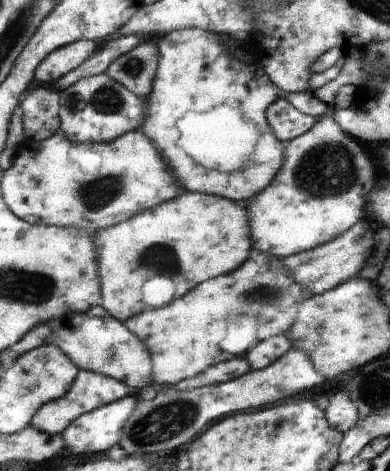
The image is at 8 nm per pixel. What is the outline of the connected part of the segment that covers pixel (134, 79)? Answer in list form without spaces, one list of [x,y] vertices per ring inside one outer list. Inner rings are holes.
[[[151,41],[140,42],[135,49],[124,53],[109,64],[106,74],[132,90],[137,97],[152,95],[156,81],[157,47]]]

